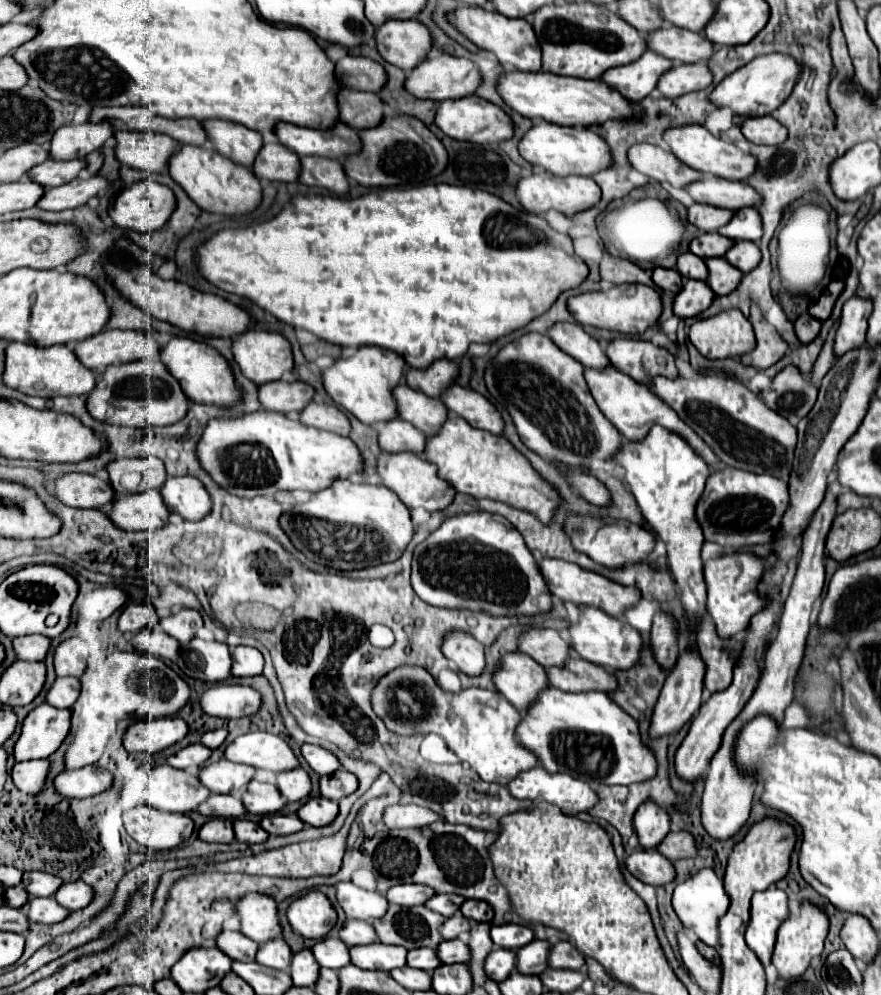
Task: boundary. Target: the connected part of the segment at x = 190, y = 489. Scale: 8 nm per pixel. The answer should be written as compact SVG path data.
M194 476L168 478L160 494L170 512L176 512L190 522L202 520L212 510L212 500L208 490Z

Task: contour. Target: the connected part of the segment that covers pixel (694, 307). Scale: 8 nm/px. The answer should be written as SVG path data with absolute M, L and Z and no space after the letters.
M686 278L682 290L678 292L678 296L674 300L674 314L678 318L696 316L696 314L708 310L710 304L714 302L714 298L716 298L716 294L710 290L710 286L706 282Z

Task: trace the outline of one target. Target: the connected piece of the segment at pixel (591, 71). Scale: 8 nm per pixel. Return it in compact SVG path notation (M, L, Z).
M564 2L560 6L542 6L534 14L532 26L542 46L542 70L560 76L594 80L610 68L638 60L648 50L644 36L636 28L610 12L606 6L596 6L590 2Z

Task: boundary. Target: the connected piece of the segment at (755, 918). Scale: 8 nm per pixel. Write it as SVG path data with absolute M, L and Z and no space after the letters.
M768 888L752 896L750 922L746 928L746 944L768 966L774 952L776 930L788 916L788 896L778 888Z

